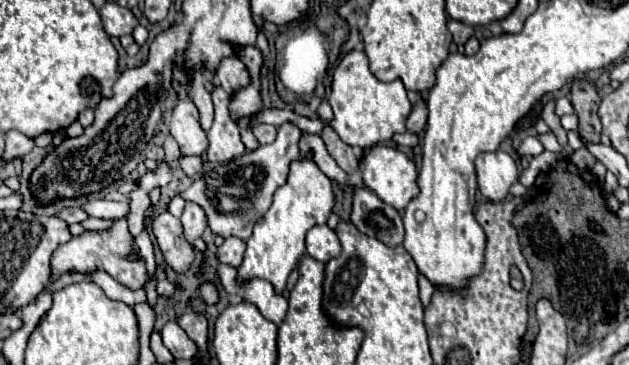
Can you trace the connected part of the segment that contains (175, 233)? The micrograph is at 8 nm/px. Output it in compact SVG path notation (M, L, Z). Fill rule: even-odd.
M163 211L149 219L149 227L163 253L165 265L171 267L175 273L189 271L195 255L193 255L193 247L183 237L181 221L173 217L169 211Z

